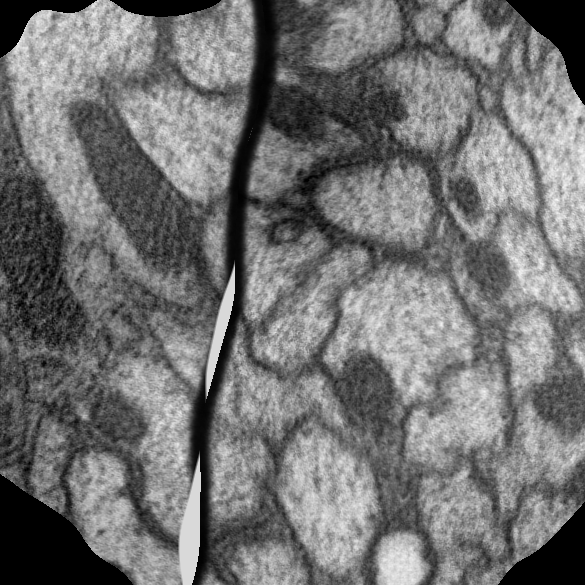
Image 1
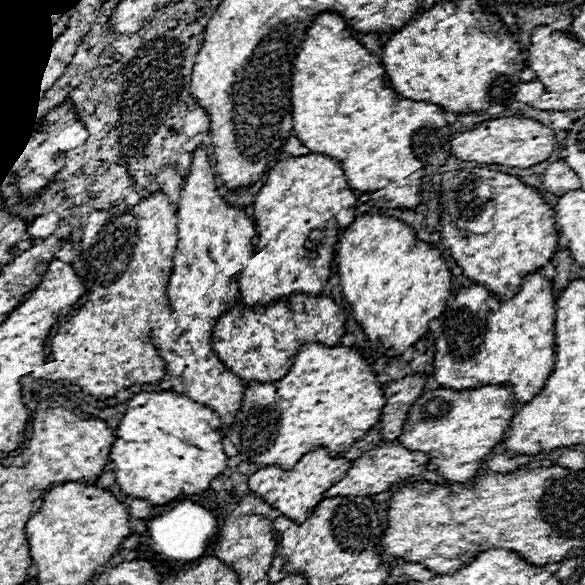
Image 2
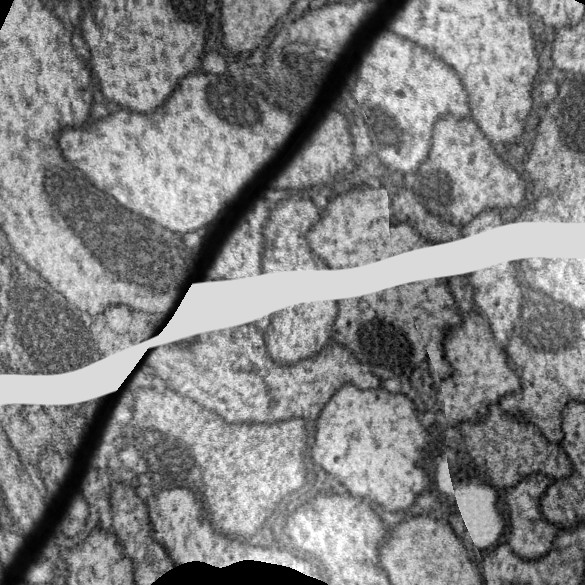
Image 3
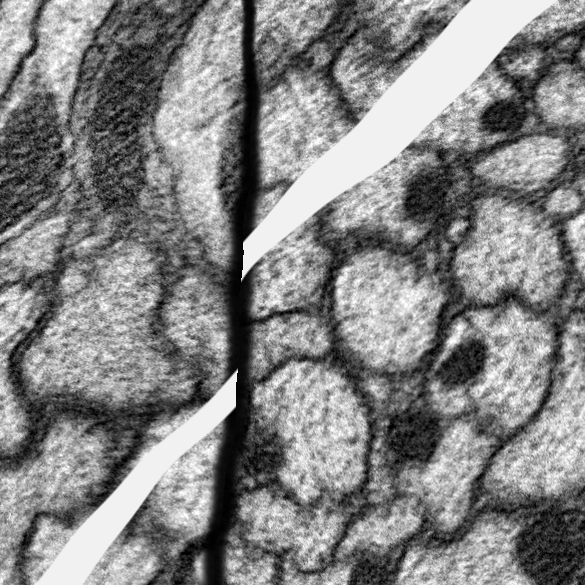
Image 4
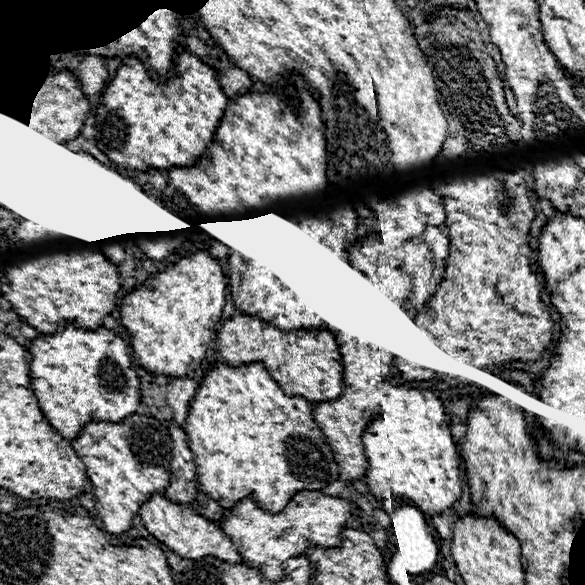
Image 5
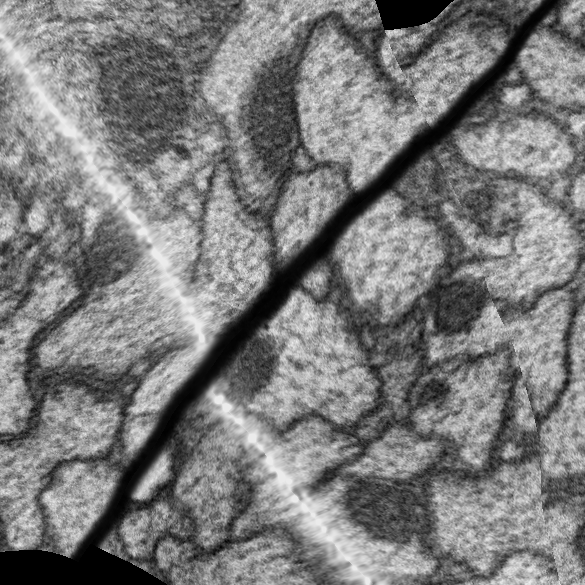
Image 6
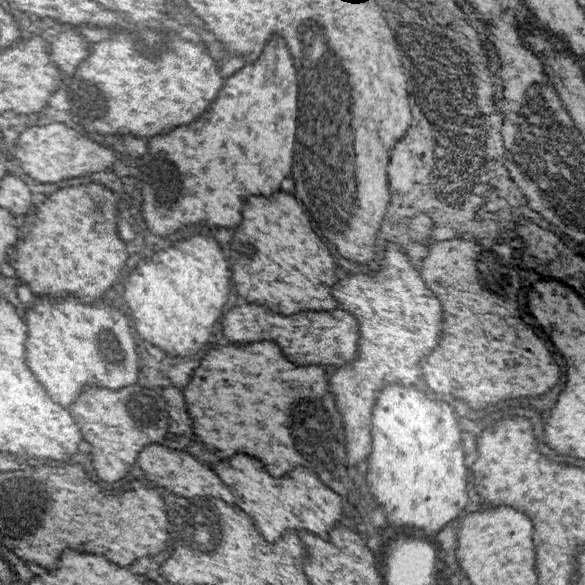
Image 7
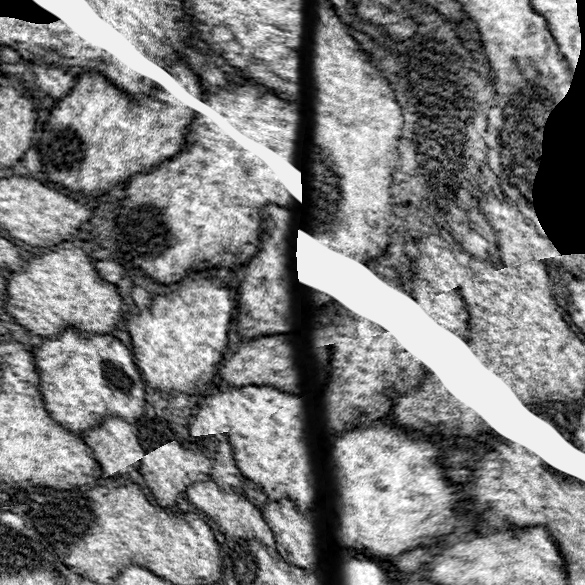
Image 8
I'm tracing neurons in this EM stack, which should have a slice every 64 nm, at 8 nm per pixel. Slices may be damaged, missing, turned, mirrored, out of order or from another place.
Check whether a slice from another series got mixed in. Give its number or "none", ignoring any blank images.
none

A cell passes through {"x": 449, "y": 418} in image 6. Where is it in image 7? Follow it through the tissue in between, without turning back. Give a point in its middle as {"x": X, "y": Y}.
{"x": 118, "y": 423}

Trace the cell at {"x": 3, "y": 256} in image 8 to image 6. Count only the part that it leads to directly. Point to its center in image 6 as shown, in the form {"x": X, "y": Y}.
{"x": 584, "y": 193}

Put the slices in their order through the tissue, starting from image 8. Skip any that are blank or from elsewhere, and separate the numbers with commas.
8, 4, 5, 7, 1, 3, 2, 6

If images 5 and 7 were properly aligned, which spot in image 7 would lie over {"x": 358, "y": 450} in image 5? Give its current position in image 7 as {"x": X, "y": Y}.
{"x": 370, "y": 436}

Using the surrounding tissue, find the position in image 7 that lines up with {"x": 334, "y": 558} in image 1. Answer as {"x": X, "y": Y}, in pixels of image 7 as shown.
{"x": 445, "y": 496}

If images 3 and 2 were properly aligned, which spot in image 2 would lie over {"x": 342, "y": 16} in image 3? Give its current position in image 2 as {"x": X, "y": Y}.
{"x": 527, "y": 207}

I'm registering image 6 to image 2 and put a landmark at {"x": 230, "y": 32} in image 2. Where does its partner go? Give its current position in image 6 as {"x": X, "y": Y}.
{"x": 234, "y": 56}

